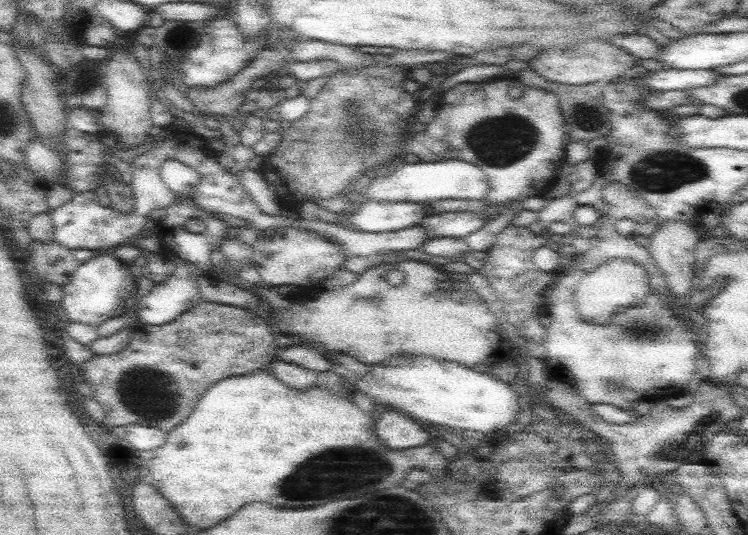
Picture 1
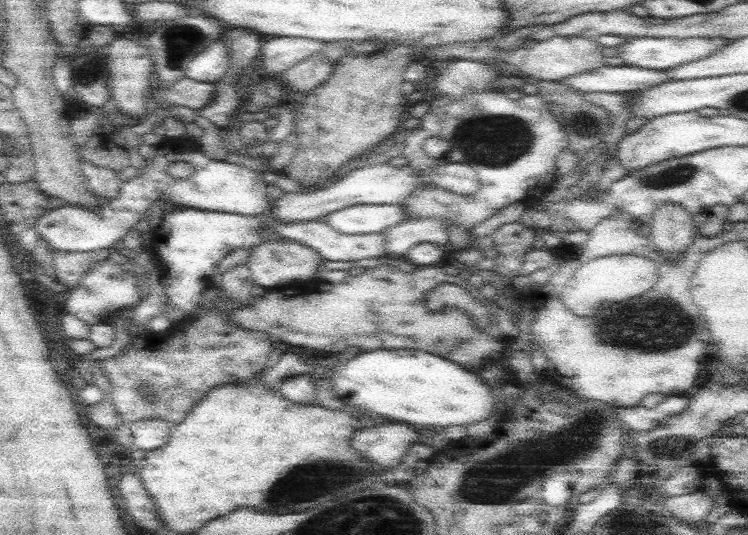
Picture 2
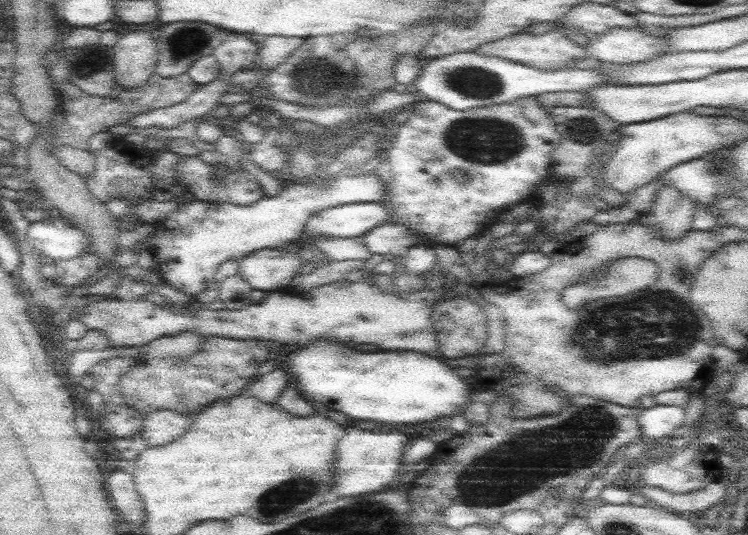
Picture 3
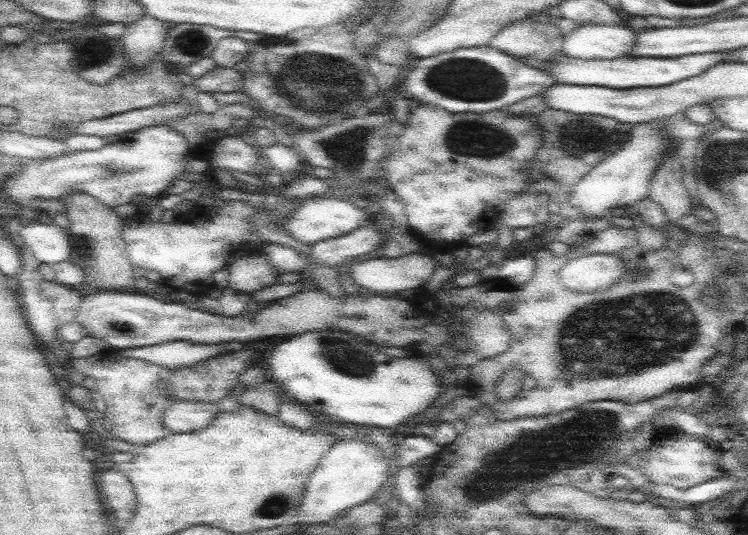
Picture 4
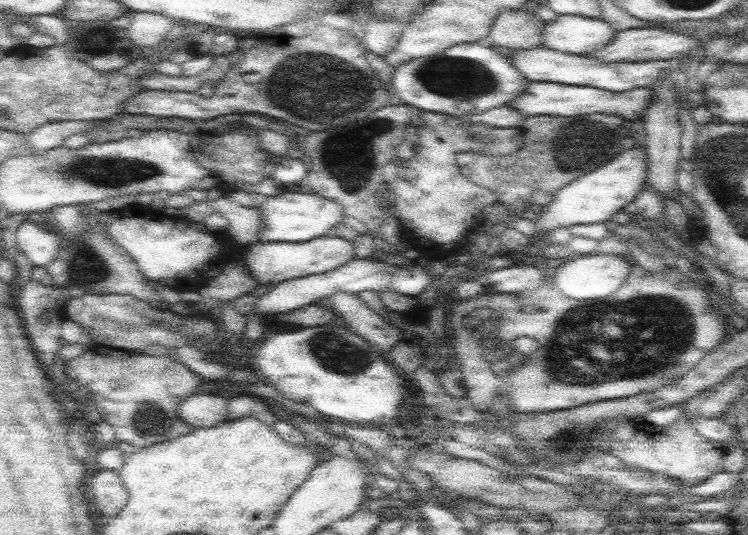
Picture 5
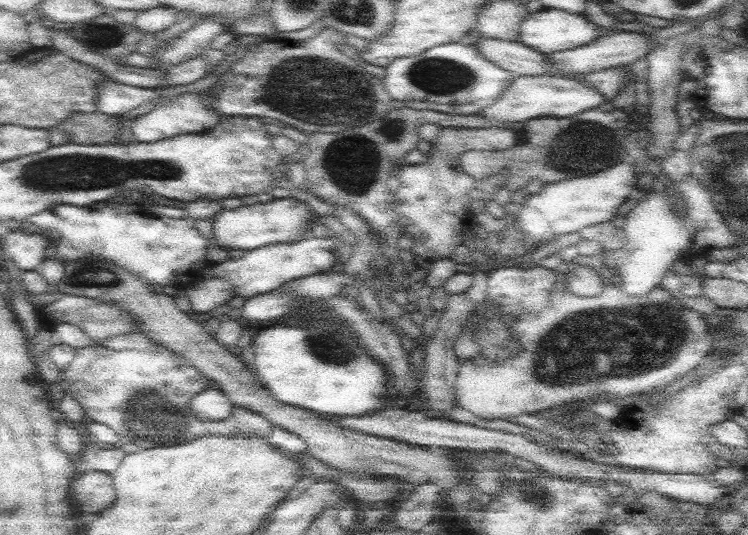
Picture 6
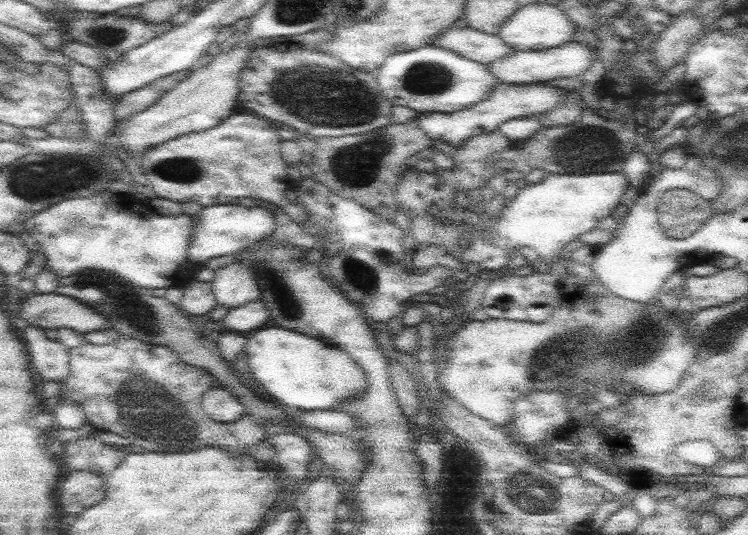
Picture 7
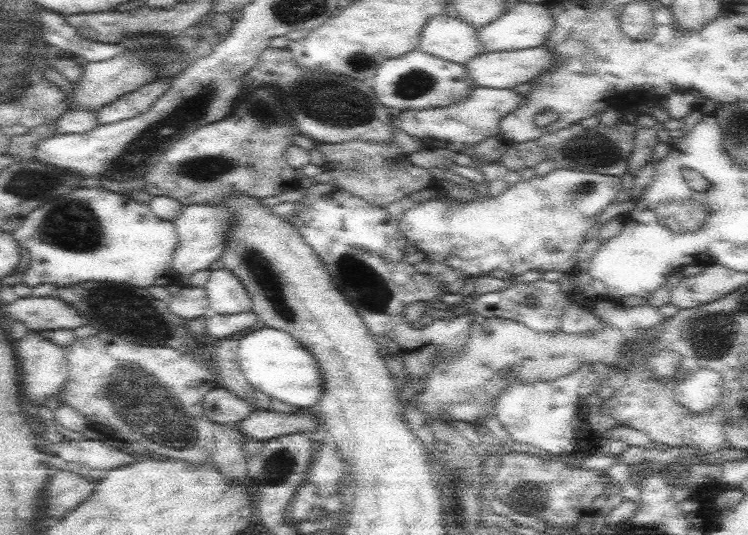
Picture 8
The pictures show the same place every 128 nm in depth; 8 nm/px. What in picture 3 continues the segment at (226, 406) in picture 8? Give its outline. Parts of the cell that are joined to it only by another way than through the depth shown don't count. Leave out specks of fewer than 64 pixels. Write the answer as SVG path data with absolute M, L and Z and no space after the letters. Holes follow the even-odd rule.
M168 409L151 412L144 418L144 430L140 436L146 439L148 446L168 444L192 426L194 415Z

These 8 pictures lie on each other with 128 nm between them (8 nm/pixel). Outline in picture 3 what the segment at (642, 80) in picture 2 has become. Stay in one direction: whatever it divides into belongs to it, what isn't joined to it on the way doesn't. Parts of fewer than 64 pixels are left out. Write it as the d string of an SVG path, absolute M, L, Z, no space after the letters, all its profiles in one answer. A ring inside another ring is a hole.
M476 50L424 59L422 72L414 82L412 90L424 94L428 100L445 104L454 110L468 110L474 106L506 104L512 100L547 92L584 93L598 85L608 84L612 84L610 78L600 70L568 68L545 71L498 55L482 55Z

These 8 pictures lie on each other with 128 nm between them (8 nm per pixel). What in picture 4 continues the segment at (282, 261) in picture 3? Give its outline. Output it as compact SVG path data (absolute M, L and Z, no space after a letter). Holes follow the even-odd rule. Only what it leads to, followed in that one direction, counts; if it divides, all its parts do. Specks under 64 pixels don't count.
M261 253L238 258L226 268L230 272L227 288L232 288L236 292L246 292L246 294L275 285L278 282L277 278L281 275L274 268L274 264Z

